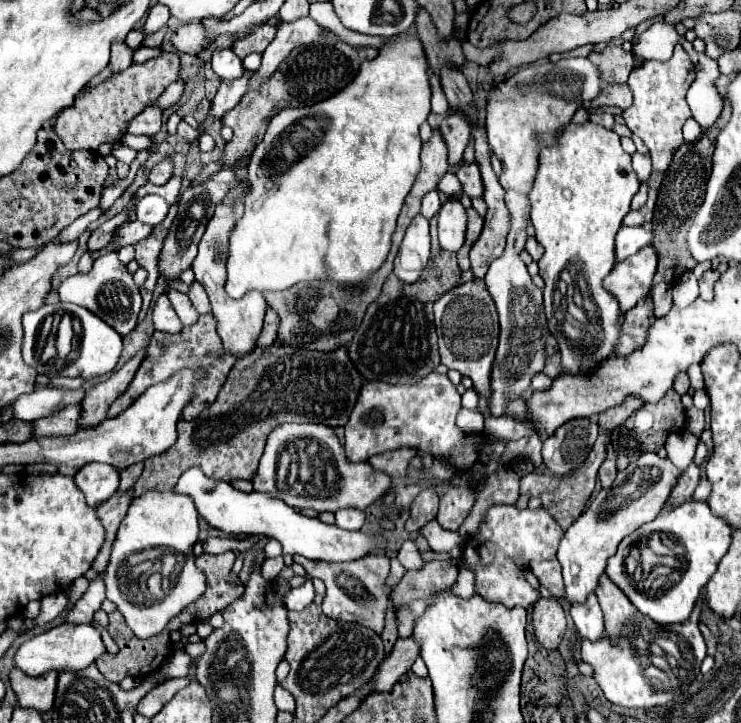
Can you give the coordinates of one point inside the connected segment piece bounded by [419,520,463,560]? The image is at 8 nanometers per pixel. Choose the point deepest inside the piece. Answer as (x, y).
(440, 540)

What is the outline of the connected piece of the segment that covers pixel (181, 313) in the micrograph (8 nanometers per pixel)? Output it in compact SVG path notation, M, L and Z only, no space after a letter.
M171 288L171 290L167 292L167 296L169 296L169 300L171 300L171 304L173 304L175 312L177 312L177 316L181 318L181 322L183 322L185 326L191 326L193 322L197 322L199 312L193 308L193 304L191 304L191 300L189 300L187 294L181 294L181 292L177 292L177 290Z

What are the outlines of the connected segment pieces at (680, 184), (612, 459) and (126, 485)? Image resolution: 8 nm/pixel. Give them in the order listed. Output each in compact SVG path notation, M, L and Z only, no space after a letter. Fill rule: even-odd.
M703 134L703 138L697 144L683 144L675 156L673 162L665 174L665 180L659 190L659 198L655 204L655 216L653 216L653 242L651 246L655 248L659 256L659 266L657 266L657 280L659 282L671 282L679 280L683 272L695 268L695 258L689 254L689 246L685 242L687 232L689 232L689 222L693 214L697 214L699 206L703 204L705 198L705 186L711 174L711 154L713 154L713 144Z
M611 443L607 444L607 456L605 456L605 464L601 464L599 468L599 482L603 488L609 488L615 480L617 454Z
M135 464L135 466L127 468L127 470L123 470L123 472L119 474L119 480L121 480L119 492L121 492L121 490L131 490L131 488L135 486L137 478L141 476L141 472L143 472L143 464Z

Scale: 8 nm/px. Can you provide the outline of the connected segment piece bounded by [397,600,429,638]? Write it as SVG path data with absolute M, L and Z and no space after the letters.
M417 600L417 602L411 602L409 606L403 606L397 610L397 624L399 624L401 638L407 638L413 632L413 622L425 612L425 606L429 606L429 602Z

